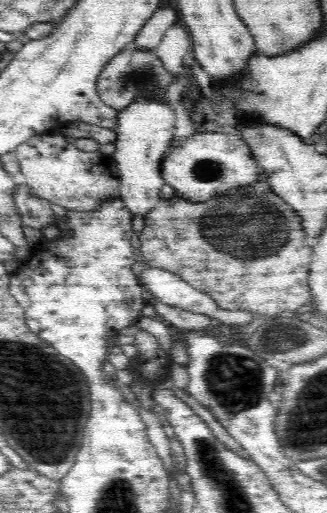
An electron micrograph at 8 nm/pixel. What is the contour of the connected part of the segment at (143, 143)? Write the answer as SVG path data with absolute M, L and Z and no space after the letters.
M134 99L127 108L118 111L115 152L112 155L119 171L119 197L132 215L146 215L160 203L160 189L164 187L161 163L175 137L175 113L171 104L159 99Z

